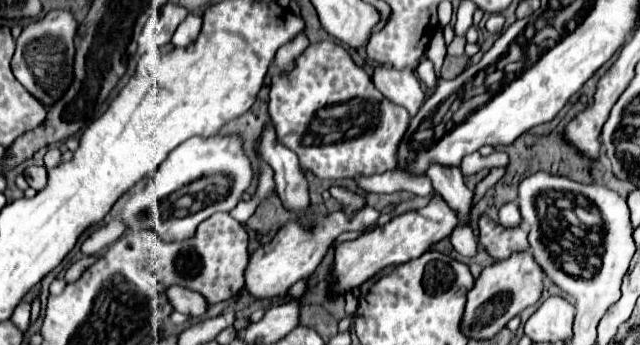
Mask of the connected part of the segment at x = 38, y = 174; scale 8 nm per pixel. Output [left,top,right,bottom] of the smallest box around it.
[24,167,48,191]

